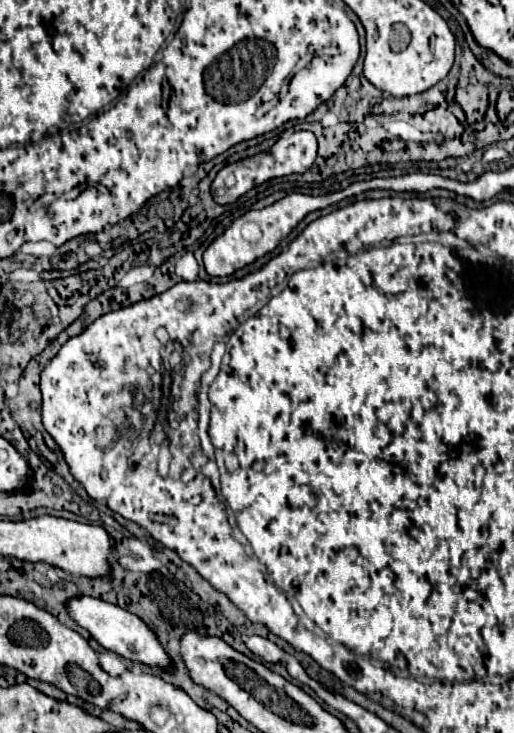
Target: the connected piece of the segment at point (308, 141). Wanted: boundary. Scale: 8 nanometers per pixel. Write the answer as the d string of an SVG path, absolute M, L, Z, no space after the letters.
M285 130L272 149L268 149L266 153L236 161L232 165L226 165L214 179L212 183L212 195L214 201L220 205L228 205L234 203L236 199L240 199L242 195L246 195L250 189L276 179L276 177L284 177L284 175L292 175L292 173L304 173L310 169L310 165L316 159L316 137L314 133L307 130Z

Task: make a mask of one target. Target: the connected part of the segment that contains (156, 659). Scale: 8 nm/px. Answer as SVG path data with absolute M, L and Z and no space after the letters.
M76 597L76 599L70 599L68 603L68 613L70 617L80 625L84 627L86 631L90 631L90 635L108 651L114 651L130 661L138 661L142 665L148 665L148 667L158 667L158 669L164 669L168 671L170 669L170 655L166 653L166 649L162 647L160 639L156 637L156 633L142 621L142 619L136 619L136 615L132 615L130 611L118 607L118 605L112 605L112 603L106 603L102 599L94 599L94 597Z

